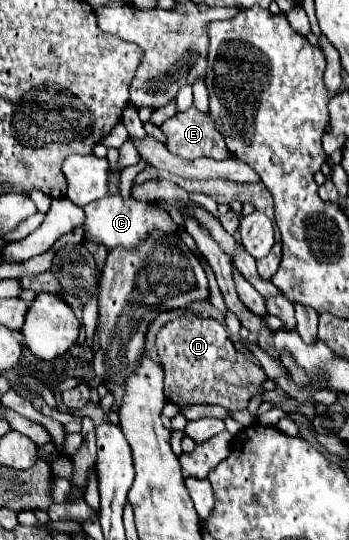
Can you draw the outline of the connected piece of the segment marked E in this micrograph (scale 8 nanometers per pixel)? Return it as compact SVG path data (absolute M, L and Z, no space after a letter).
M189 107L183 113L167 119L161 125L161 131L167 139L165 147L181 159L229 159L233 157L227 151L223 135L215 127L215 119L209 113L201 113L197 107Z

